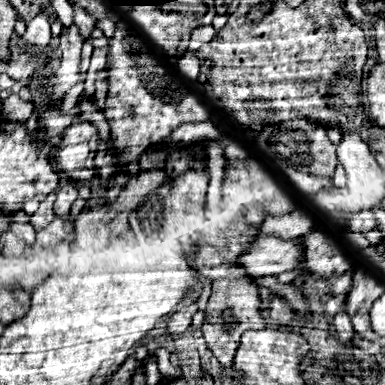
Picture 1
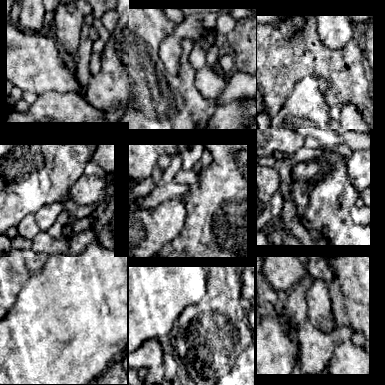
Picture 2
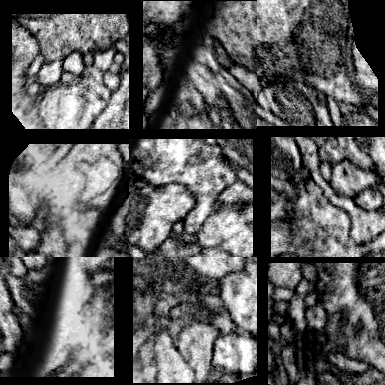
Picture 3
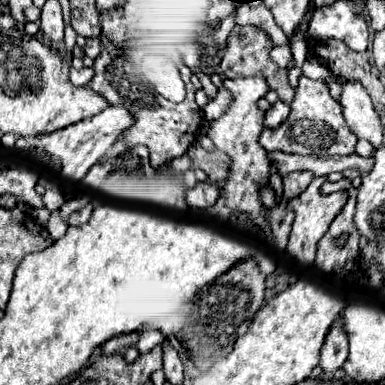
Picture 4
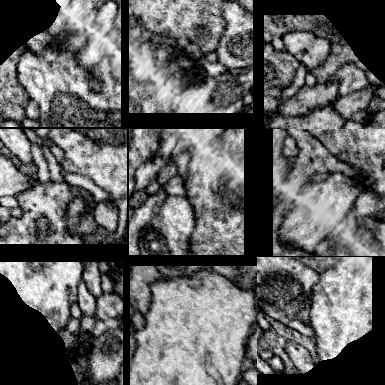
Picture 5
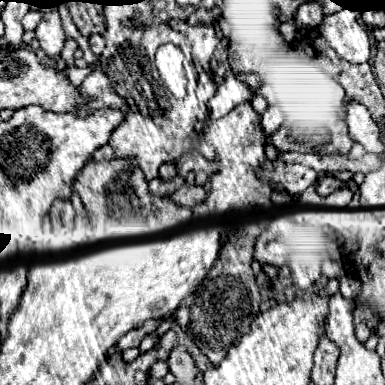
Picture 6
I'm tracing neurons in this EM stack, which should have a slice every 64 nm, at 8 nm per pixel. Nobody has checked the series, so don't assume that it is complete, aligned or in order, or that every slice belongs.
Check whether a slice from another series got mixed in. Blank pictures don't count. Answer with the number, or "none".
none

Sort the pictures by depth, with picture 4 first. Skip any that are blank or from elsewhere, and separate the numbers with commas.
4, 6, 2, 5, 1, 3

